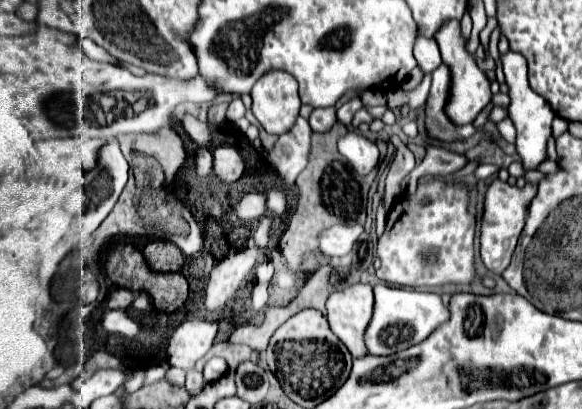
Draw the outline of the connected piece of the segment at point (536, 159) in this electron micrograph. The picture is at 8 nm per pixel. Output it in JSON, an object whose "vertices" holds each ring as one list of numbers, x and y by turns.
{"vertices":[[507,51,505,55,499,57,505,77,507,77,507,85,509,85,509,97,511,97,511,105,509,105,509,117,517,129,517,153,523,161,523,169,525,171,535,171,543,161,547,161,547,141,551,139,551,121,553,121,553,111,549,107,549,103,537,95,529,83,527,83,527,61,521,53,513,53]]}

